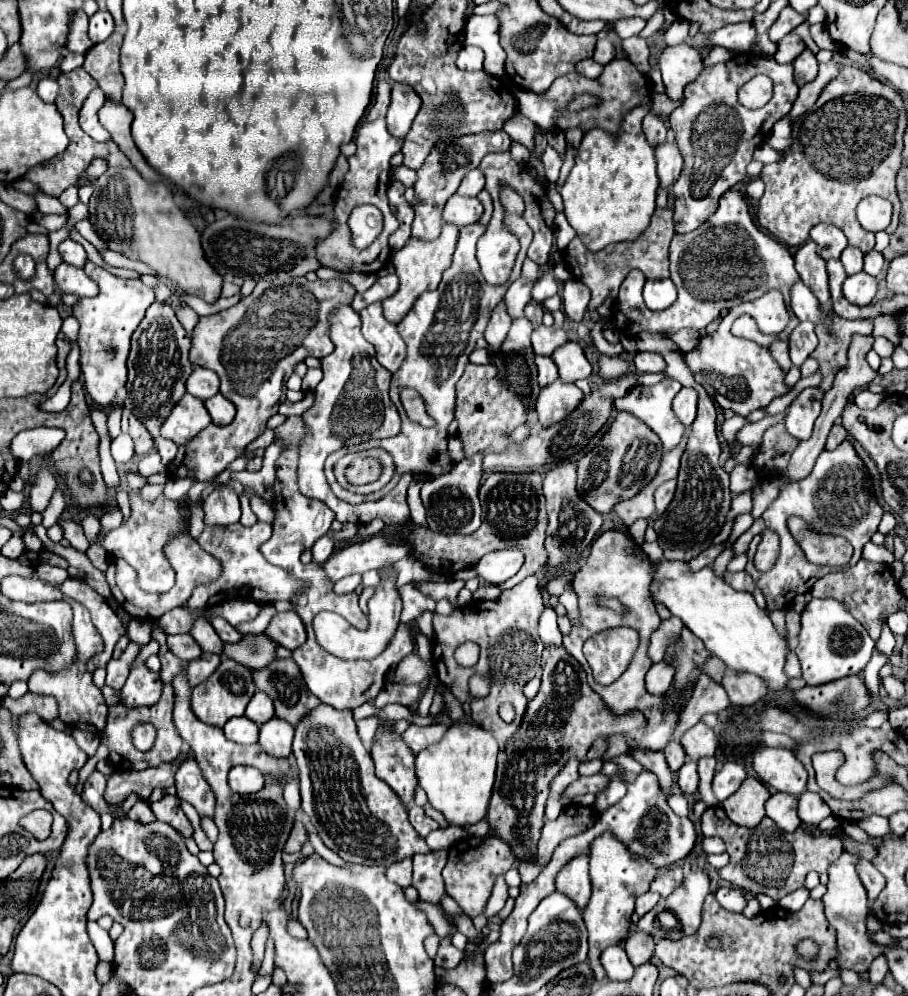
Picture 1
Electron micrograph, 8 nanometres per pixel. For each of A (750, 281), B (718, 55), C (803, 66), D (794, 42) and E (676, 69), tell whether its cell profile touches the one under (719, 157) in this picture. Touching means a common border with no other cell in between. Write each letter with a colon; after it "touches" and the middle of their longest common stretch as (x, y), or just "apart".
A: touches (709, 217)
B: touches (719, 63)
C: touches (793, 76)
D: touches (780, 63)
E: touches (691, 81)

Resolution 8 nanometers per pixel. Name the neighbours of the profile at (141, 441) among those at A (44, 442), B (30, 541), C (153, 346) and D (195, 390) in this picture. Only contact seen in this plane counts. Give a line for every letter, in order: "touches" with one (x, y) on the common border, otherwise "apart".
A: apart
B: apart
C: touches (146, 429)
D: apart

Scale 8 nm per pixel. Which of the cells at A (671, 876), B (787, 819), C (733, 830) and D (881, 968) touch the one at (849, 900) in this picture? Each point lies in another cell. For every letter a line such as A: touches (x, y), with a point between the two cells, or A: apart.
A: apart
B: apart
C: touches (838, 857)
D: touches (872, 962)

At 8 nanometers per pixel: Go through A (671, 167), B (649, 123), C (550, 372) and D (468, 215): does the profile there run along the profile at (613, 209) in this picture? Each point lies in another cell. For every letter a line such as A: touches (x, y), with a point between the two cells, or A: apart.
A: touches (655, 168)
B: touches (643, 132)
C: apart
D: apart

